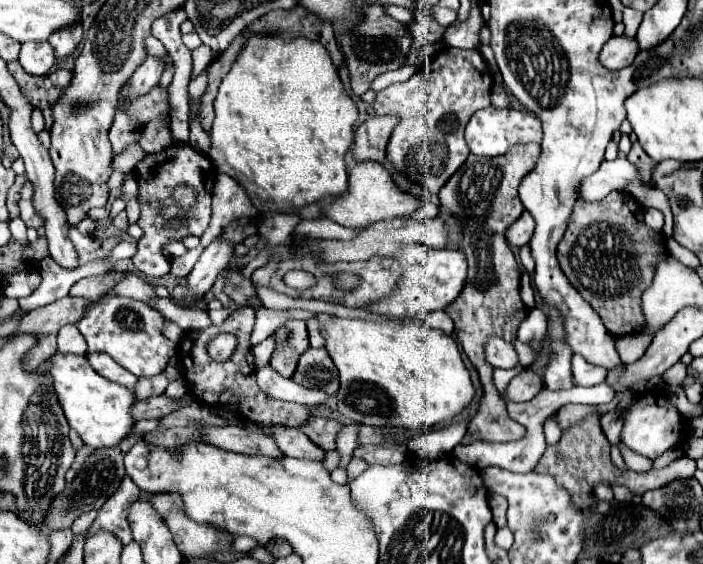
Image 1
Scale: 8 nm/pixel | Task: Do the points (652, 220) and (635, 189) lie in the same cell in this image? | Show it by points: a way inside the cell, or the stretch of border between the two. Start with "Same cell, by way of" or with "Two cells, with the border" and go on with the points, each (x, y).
Two cells, with the border (647, 207), (657, 208), (664, 215), (665, 224), (662, 230), (662, 235)

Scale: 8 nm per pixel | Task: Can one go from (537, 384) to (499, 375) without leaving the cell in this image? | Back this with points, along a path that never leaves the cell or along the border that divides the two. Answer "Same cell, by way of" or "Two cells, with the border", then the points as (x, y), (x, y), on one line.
Two cells, with the border (504, 396), (512, 378), (514, 378), (514, 376), (518, 376), (518, 374), (520, 374), (520, 372), (522, 372), (522, 370), (525, 369), (525, 367)

